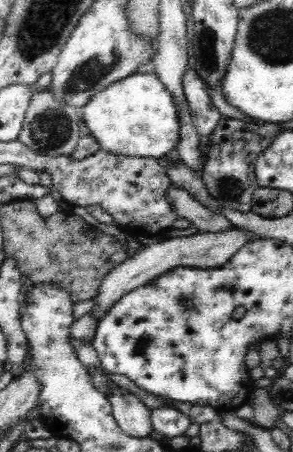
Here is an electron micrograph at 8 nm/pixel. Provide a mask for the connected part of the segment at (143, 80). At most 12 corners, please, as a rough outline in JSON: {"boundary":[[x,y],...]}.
{"boundary":[[132,73],[80,109],[99,149],[158,159],[178,142],[172,95]]}

